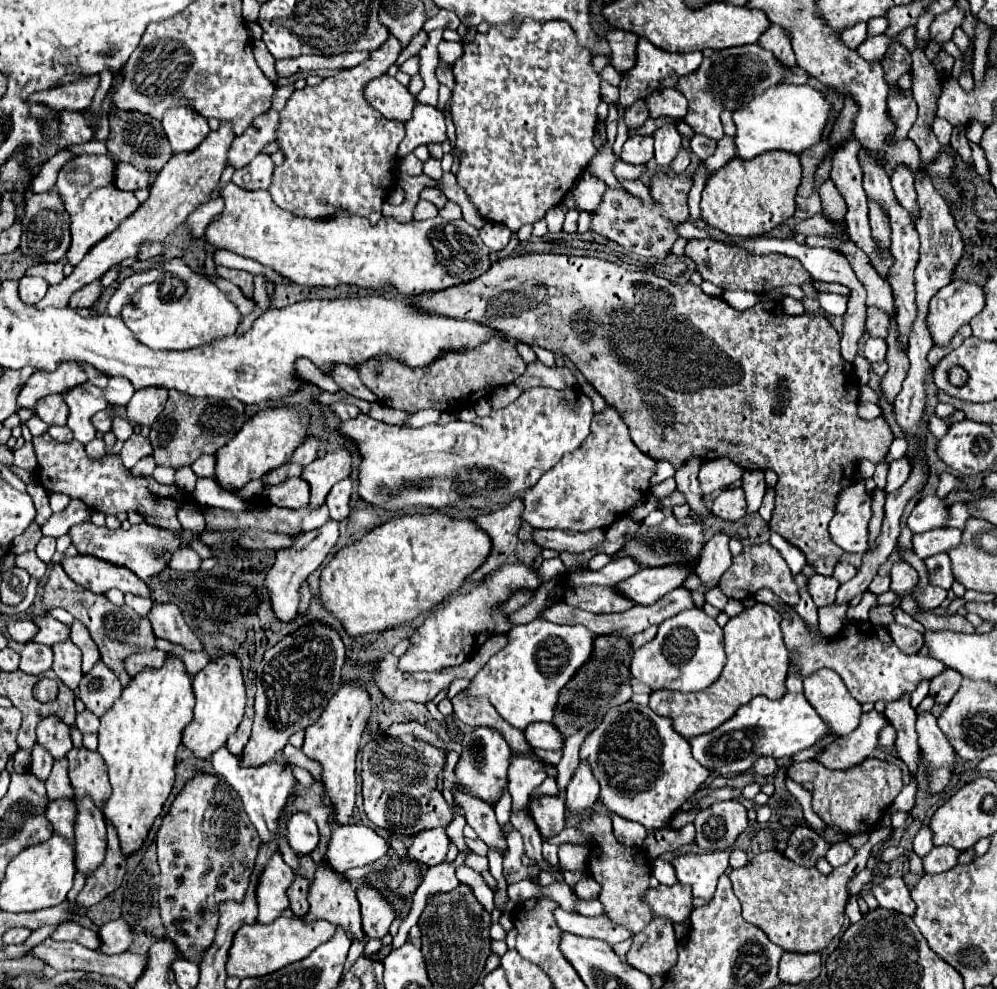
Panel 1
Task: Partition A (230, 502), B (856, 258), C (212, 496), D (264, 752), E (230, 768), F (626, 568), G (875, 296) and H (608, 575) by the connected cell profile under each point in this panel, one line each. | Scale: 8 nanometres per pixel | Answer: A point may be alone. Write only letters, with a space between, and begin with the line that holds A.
A C
B G
D
E
F H

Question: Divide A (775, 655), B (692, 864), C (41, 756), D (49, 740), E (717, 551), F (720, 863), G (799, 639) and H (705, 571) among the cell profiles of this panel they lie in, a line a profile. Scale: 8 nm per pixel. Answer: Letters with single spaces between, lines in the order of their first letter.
A
B F
C
D
E H
G

